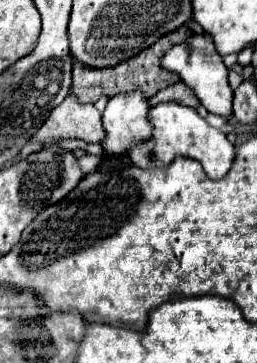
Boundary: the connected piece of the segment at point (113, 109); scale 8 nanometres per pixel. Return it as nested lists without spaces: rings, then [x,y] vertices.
[[[140,91],[114,95],[104,113],[102,125],[106,137],[102,141],[104,155],[120,155],[130,147],[150,137],[152,125],[148,123],[148,99]]]

